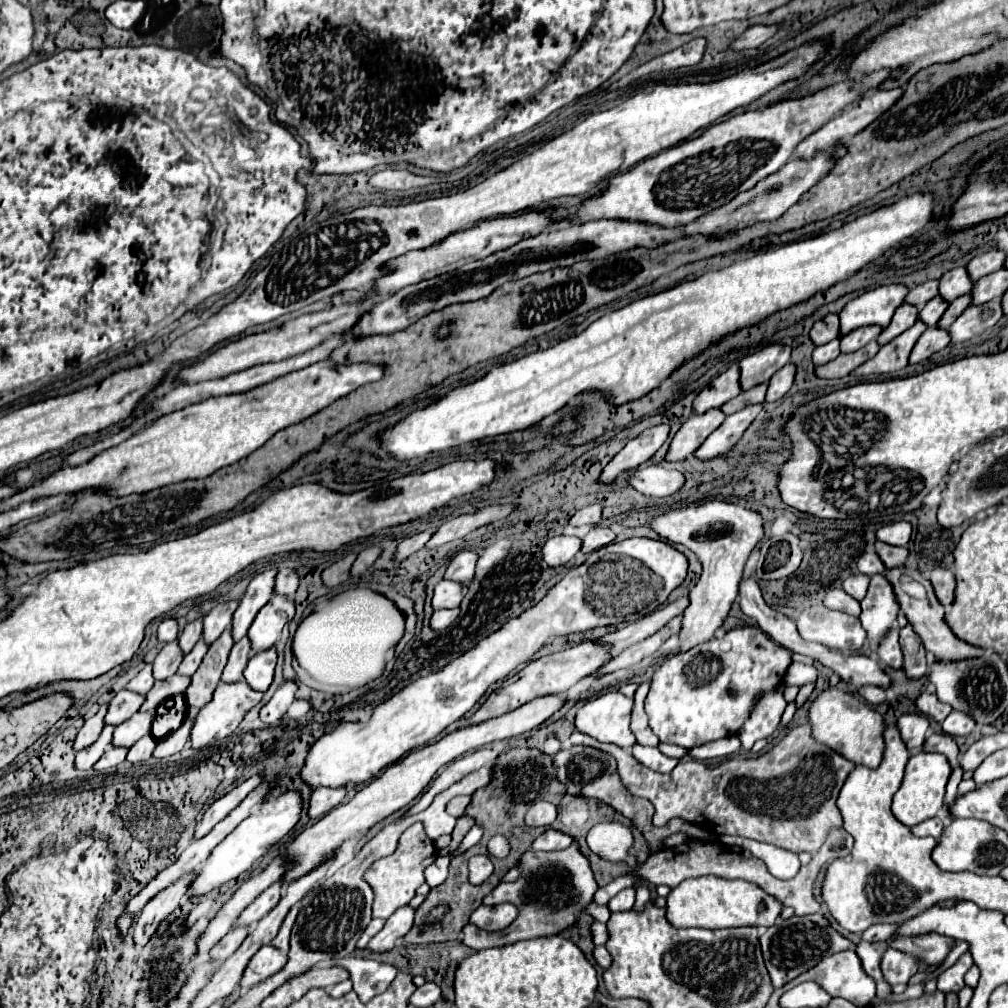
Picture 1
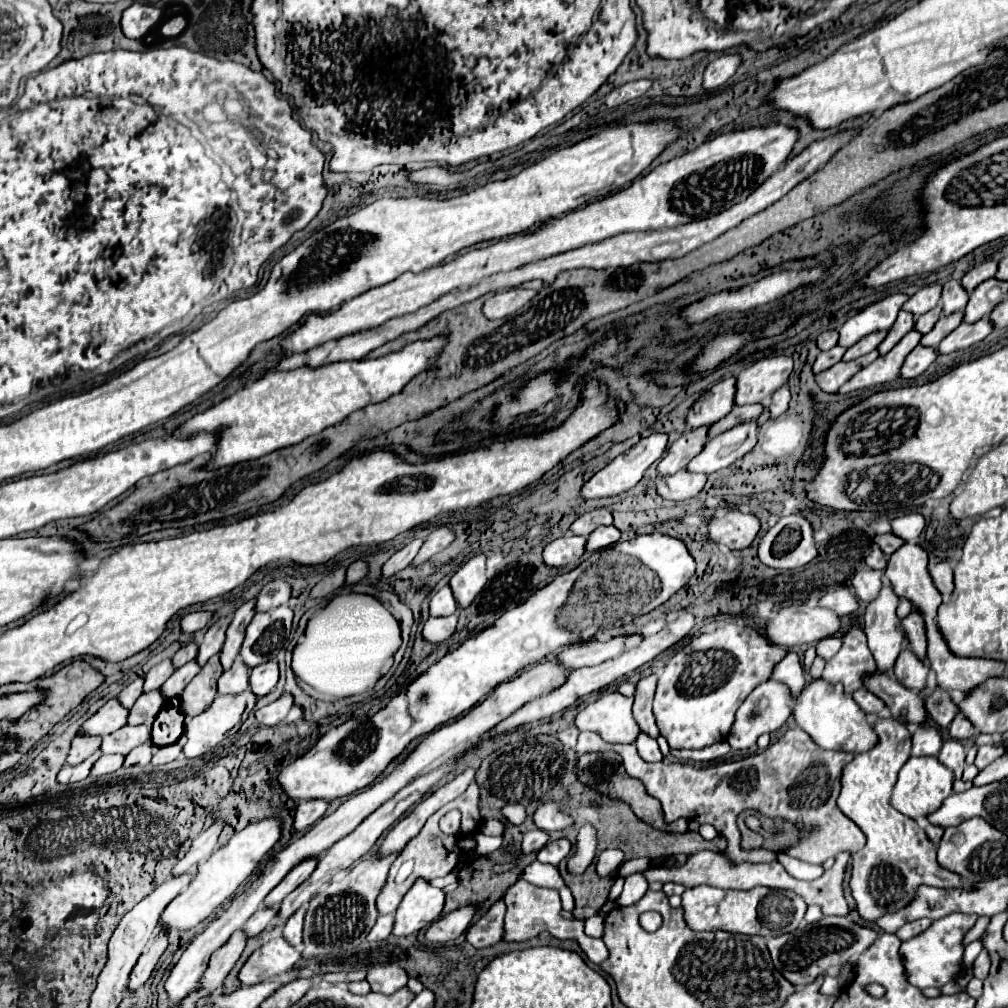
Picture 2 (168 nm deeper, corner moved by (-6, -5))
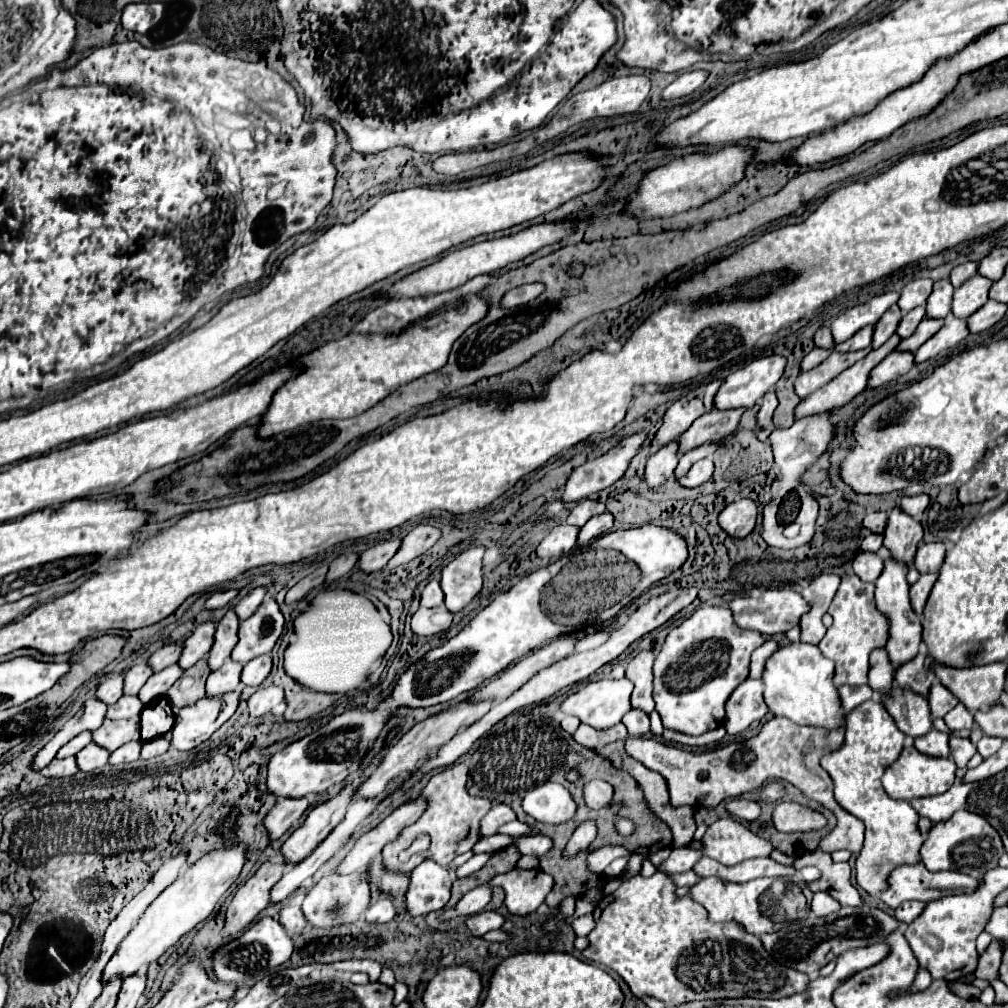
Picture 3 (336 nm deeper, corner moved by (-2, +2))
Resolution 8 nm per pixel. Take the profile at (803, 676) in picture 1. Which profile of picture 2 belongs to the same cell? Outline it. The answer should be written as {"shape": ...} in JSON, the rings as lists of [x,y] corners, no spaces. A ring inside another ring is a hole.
{"shape":[[[839,636],[819,640],[819,642],[817,642],[817,656],[827,662],[827,660],[833,658],[833,654],[839,652],[839,648],[841,648],[841,638],[839,638]]]}

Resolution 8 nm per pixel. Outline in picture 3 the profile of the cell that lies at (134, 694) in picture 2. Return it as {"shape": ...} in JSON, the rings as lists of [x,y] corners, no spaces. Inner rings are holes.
{"shape":[[[113,675],[113,677],[105,679],[105,681],[97,687],[95,697],[97,697],[99,701],[107,703],[107,705],[113,705],[113,703],[123,695],[121,689],[123,689],[123,677],[121,677],[121,675]]]}

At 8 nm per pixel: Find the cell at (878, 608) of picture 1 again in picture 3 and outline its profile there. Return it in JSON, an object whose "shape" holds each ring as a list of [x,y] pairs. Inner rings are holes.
{"shape":[[[877,649],[877,653],[873,653],[871,657],[869,687],[875,689],[879,695],[889,695],[893,689],[893,665],[887,659],[885,649]]]}

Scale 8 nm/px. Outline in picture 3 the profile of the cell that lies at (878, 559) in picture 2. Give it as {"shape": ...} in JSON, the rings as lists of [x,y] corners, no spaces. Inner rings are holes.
{"shape":[[[867,533],[861,541],[863,551],[879,551],[883,545],[883,535],[881,533]]]}

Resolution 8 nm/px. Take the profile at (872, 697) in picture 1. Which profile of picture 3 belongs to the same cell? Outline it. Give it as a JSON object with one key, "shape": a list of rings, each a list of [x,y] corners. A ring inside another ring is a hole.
{"shape":[[[843,685],[837,689],[839,691],[839,699],[841,699],[841,707],[845,713],[849,713],[851,709],[855,709],[857,705],[861,705],[863,701],[871,699],[873,691],[869,689],[869,685],[861,685],[861,687],[851,687],[851,685]]]}

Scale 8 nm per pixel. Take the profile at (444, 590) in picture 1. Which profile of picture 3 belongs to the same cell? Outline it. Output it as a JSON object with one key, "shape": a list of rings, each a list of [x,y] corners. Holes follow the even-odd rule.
{"shape":[[[431,579],[423,593],[421,593],[421,605],[423,607],[439,607],[443,605],[443,591],[441,591],[441,585],[437,579]]]}

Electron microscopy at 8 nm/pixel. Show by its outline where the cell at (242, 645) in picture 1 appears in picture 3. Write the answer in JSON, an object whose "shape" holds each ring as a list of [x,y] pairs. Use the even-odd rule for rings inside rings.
{"shape":[[[227,661],[221,669],[213,671],[207,679],[207,695],[215,697],[215,695],[223,695],[229,691],[235,691],[239,685],[239,677],[241,677],[241,663],[235,661]]]}

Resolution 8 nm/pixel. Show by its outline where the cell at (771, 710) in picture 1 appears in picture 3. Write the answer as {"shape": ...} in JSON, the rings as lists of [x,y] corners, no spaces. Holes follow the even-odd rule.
{"shape":[[[747,679],[727,699],[727,715],[723,725],[729,735],[737,735],[745,731],[753,721],[763,719],[765,713],[767,705],[763,701],[761,679]]]}

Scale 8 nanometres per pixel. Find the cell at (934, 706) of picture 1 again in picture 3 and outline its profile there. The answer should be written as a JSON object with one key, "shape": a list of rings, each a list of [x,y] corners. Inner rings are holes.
{"shape":[[[941,681],[933,683],[933,689],[929,691],[927,701],[931,707],[931,717],[945,717],[959,703],[957,697]]]}

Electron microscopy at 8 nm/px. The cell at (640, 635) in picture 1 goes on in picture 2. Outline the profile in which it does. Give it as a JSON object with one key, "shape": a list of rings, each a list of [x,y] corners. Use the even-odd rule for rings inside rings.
{"shape":[[[629,634],[615,636],[609,640],[589,640],[589,642],[573,644],[563,648],[563,652],[557,654],[557,660],[561,660],[561,664],[567,664],[569,668],[597,666],[625,652],[625,638],[629,638]]]}

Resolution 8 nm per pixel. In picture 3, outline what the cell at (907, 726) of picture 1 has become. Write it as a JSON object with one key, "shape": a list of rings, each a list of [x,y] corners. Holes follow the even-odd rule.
{"shape":[[[933,729],[925,737],[917,737],[915,747],[929,757],[949,757],[949,735]]]}

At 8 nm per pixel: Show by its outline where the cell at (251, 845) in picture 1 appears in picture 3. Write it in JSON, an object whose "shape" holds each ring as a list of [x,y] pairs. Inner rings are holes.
{"shape":[[[245,845],[219,847],[201,857],[191,865],[179,879],[175,879],[143,913],[133,931],[121,941],[117,953],[109,959],[103,969],[103,985],[115,977],[129,977],[145,971],[153,961],[157,961],[167,949],[171,949],[185,933],[189,933],[197,923],[209,917],[223,893],[235,883],[245,861]]]}

